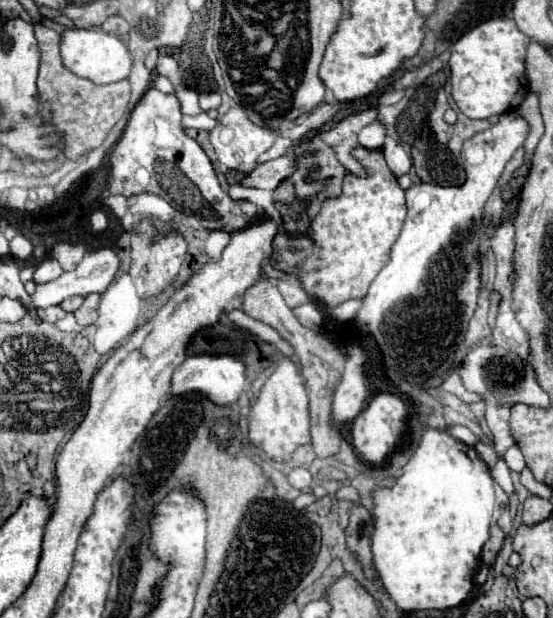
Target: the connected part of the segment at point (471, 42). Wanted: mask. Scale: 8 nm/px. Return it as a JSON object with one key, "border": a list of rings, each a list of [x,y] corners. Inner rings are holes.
{"border":[[[492,17],[460,37],[450,51],[452,97],[470,119],[488,119],[516,109],[528,93],[524,57],[530,39],[516,29],[510,17]]]}

